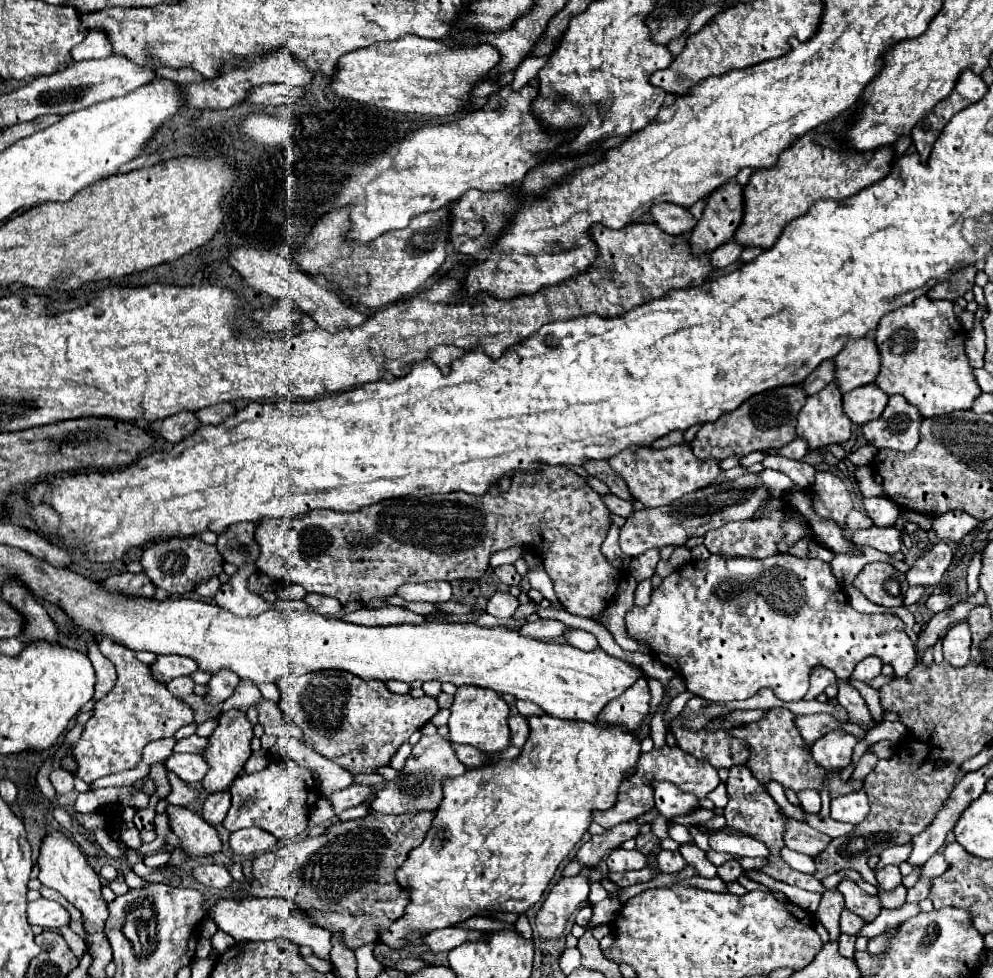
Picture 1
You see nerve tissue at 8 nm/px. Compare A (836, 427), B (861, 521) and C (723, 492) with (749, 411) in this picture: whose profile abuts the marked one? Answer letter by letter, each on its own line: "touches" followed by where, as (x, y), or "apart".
A: touches (797, 415)
B: apart
C: apart

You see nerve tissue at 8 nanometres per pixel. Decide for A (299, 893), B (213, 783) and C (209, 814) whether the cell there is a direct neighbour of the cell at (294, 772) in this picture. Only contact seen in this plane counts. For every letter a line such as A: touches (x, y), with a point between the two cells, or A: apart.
A: touches (295, 839)
B: touches (233, 780)
C: touches (229, 807)

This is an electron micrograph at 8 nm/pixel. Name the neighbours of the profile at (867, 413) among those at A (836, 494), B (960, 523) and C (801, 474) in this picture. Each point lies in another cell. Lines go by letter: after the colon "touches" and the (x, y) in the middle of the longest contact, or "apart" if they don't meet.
A: apart
B: apart
C: apart

